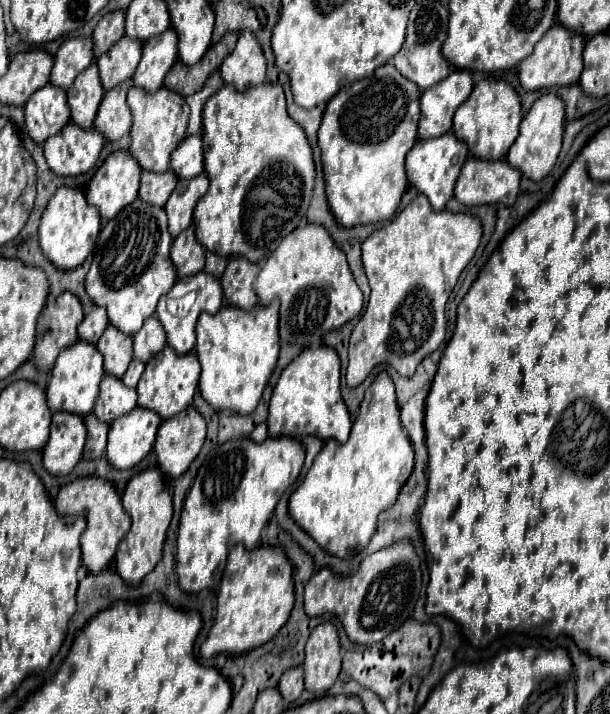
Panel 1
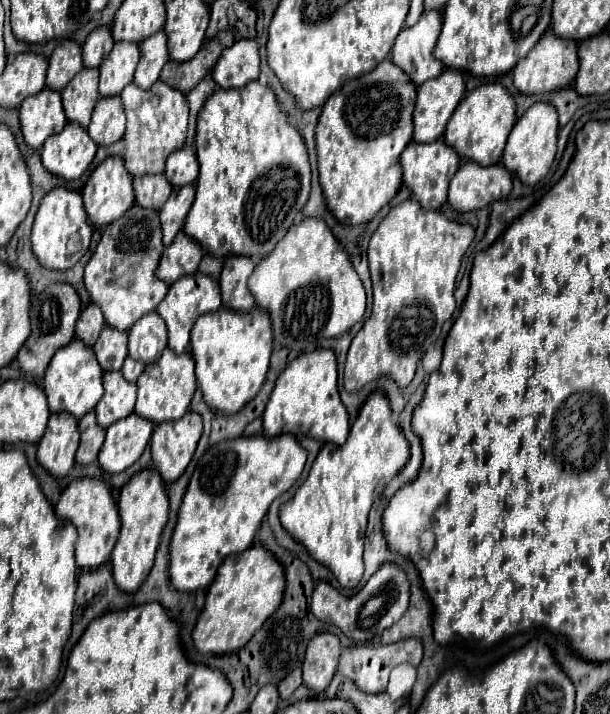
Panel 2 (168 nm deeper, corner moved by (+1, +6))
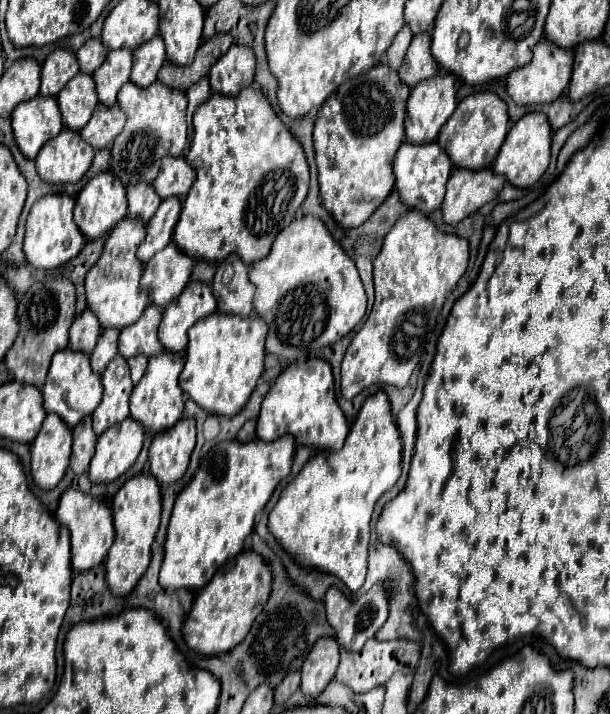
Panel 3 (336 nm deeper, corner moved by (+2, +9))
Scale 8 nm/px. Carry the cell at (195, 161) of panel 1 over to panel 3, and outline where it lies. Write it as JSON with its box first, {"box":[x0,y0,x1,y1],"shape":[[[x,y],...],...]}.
{"box":[154,157,194,199],"shape":[[[166,157],[162,161],[160,173],[154,179],[154,189],[160,195],[160,199],[166,197],[186,197],[192,183],[194,183],[194,169],[186,163],[184,157]]]}

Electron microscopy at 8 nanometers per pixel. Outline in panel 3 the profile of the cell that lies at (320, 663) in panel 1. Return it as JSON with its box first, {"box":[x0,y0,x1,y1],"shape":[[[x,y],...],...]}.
{"box":[302,637,340,697],"shape":[[[324,637],[316,641],[302,665],[302,693],[306,697],[318,697],[326,689],[338,669],[338,657],[340,645],[336,639]]]}

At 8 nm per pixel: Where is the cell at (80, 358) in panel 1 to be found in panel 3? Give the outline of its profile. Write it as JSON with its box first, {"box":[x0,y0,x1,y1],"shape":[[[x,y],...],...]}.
{"box":[42,349,102,427],"shape":[[[62,349],[54,353],[46,383],[42,387],[44,409],[48,413],[60,415],[68,427],[74,427],[82,417],[90,415],[98,407],[100,397],[102,397],[102,383],[100,377],[94,375],[88,355],[82,355],[80,351],[72,349]]]}

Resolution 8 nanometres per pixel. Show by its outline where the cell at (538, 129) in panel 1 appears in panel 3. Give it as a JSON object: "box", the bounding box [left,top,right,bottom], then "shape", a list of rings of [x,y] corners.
{"box":[492,113,550,187],"shape":[[[528,113],[524,115],[510,131],[506,141],[502,143],[498,157],[492,163],[492,171],[504,175],[514,187],[530,187],[534,185],[542,173],[548,169],[550,163],[550,123],[542,113]]]}

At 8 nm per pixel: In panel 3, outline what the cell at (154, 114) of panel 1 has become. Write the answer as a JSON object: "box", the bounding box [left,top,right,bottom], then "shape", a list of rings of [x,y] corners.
{"box":[110,81,188,187],"shape":[[[158,81],[146,89],[134,83],[126,83],[118,91],[118,105],[126,115],[126,125],[114,139],[110,173],[126,187],[136,183],[152,183],[166,155],[180,157],[184,153],[188,99],[184,91],[172,91]]]}

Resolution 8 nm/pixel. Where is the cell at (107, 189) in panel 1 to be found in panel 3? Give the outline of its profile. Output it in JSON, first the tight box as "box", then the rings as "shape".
{"box":[74,171,126,241],"shape":[[[108,171],[96,175],[76,197],[74,221],[88,241],[106,237],[126,217],[126,189]]]}

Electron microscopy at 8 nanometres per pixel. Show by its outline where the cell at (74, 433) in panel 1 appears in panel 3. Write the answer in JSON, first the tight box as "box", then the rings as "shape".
{"box":[30,413,72,489],"shape":[[[48,413],[40,433],[30,445],[32,479],[40,489],[54,489],[64,477],[72,449],[72,429],[54,413]]]}

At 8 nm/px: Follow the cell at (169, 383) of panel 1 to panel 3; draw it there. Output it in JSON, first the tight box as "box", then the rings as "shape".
{"box":[130,353,184,433],"shape":[[[162,353],[150,359],[146,375],[140,379],[140,383],[132,389],[130,395],[130,417],[138,421],[144,429],[160,433],[164,429],[170,429],[176,421],[180,421],[184,411],[184,391],[178,385],[182,367],[184,361],[174,357],[172,353]]]}

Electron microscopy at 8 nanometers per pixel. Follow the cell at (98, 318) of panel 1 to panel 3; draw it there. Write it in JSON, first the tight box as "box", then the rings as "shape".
{"box":[70,309,102,355],"shape":[[[86,309],[80,317],[74,319],[74,323],[70,327],[70,349],[90,355],[96,347],[100,331],[102,329],[100,329],[96,315],[90,309]]]}

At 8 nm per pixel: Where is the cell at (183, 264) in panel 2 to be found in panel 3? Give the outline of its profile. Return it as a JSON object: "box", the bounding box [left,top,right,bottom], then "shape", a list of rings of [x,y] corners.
{"box":[140,243,194,309],"shape":[[[170,243],[146,263],[140,287],[142,291],[150,293],[154,305],[164,309],[188,285],[192,267],[194,259],[182,253],[174,243]]]}

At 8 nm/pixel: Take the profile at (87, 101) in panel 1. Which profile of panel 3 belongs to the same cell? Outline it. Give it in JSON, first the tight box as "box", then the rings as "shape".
{"box":[58,73,98,131],"shape":[[[78,73],[70,83],[58,93],[58,107],[66,129],[80,131],[92,117],[98,105],[96,87],[92,75]]]}

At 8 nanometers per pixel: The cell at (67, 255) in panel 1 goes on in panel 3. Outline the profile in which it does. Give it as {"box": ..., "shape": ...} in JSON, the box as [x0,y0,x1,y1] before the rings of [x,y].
{"box":[24,193,86,269],"shape":[[[66,193],[46,195],[32,205],[26,221],[26,235],[24,235],[24,255],[32,267],[56,269],[80,253],[86,239],[82,231],[76,227],[72,219],[72,211],[74,211],[74,199]]]}

